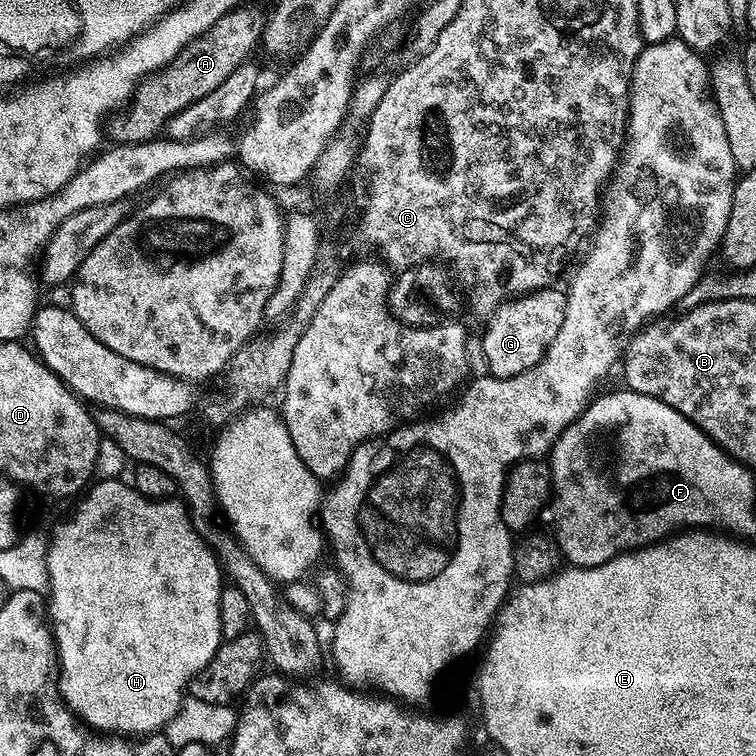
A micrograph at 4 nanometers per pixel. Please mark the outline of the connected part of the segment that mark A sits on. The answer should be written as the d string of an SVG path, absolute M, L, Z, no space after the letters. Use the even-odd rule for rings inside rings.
M233 6L229 13L190 43L163 68L149 73L132 91L126 106L107 117L106 136L112 144L137 144L157 139L167 129L170 118L194 102L206 98L210 90L222 86L229 74L249 59L261 43L266 23L265 9Z

